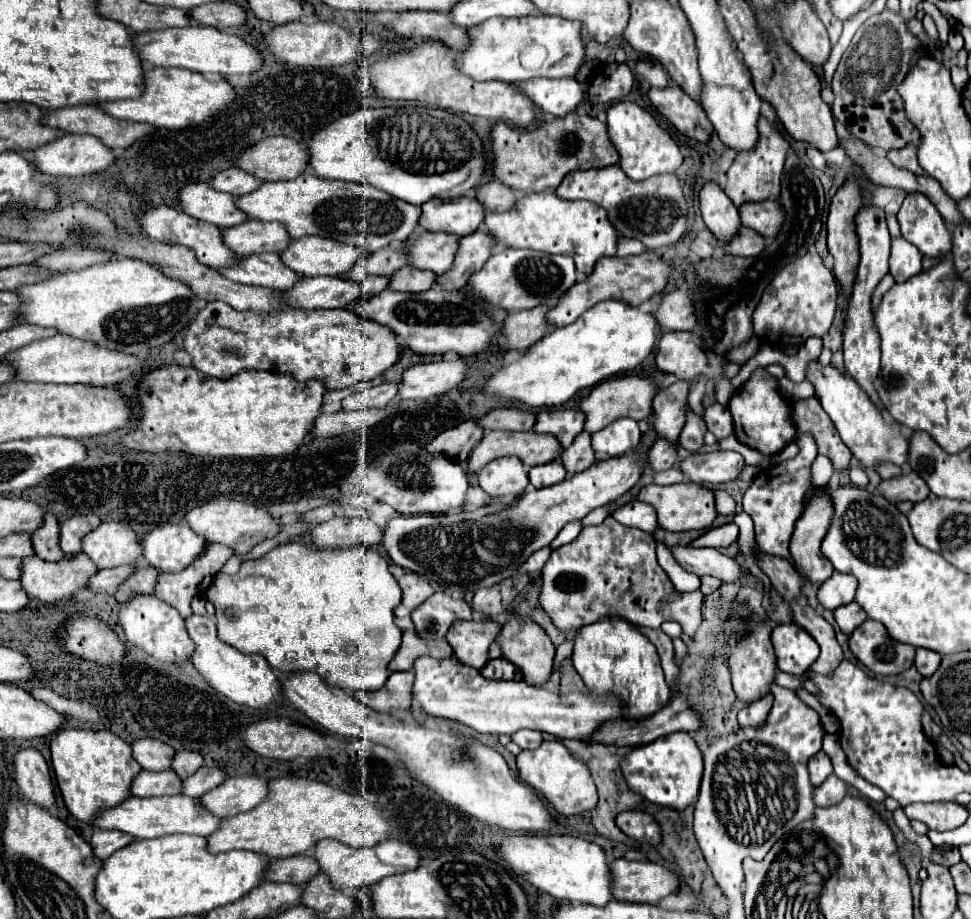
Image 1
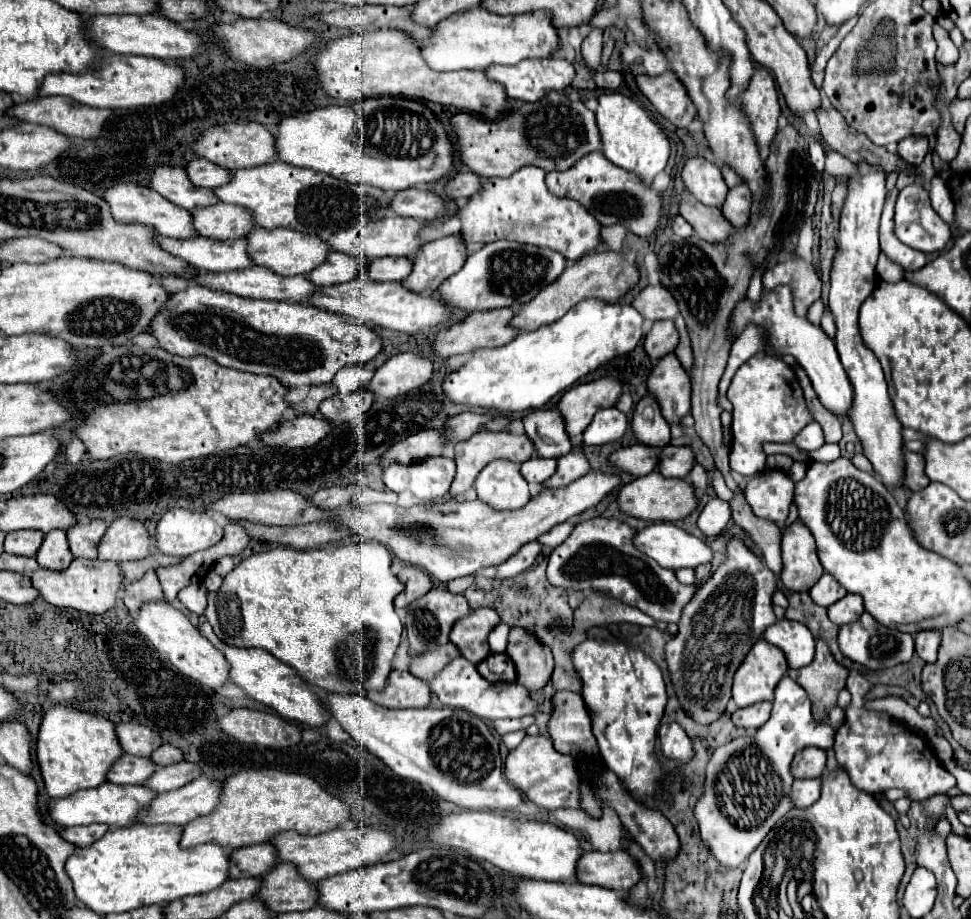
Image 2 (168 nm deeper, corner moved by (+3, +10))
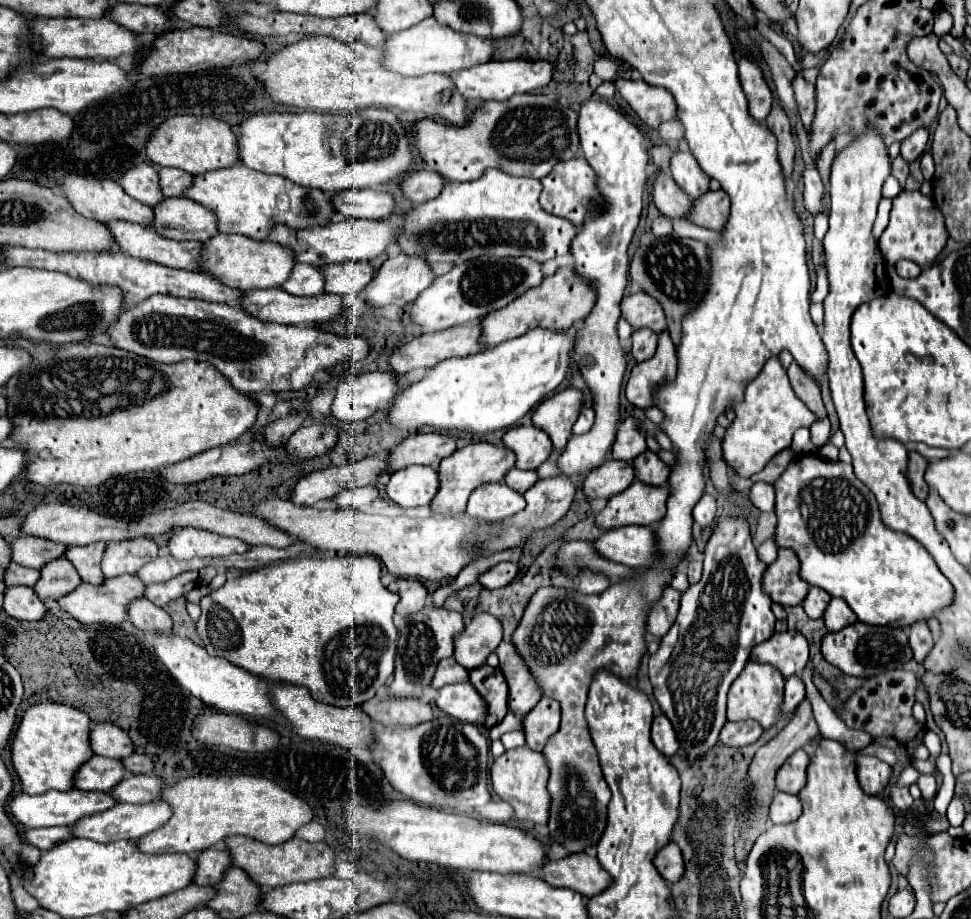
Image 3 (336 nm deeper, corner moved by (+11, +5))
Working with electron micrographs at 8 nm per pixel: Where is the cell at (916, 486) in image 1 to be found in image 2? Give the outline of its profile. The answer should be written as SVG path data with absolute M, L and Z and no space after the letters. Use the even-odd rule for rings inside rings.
M905 452L905 486L911 492L919 492L929 484L925 476L925 458L919 452Z

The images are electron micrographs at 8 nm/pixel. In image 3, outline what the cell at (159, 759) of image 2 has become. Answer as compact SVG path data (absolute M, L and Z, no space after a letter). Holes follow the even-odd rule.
M135 753L135 755L127 757L127 759L123 759L123 765L131 773L153 773L155 771L155 765L153 765L151 757L141 755L141 753Z

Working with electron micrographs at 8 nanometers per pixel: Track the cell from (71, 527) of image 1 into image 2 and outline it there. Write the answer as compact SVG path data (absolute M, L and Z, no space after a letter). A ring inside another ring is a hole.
M89 520L81 522L81 526L73 526L73 530L67 530L69 546L75 558L97 558L97 546L107 530L107 524L103 520Z

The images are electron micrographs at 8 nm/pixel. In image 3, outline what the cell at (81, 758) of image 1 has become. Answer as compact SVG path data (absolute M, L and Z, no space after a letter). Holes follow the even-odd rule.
M41 703L33 705L23 713L21 725L13 739L13 767L23 783L23 791L29 795L41 795L45 791L71 791L73 775L85 759L93 757L89 751L89 727L91 719L69 705Z

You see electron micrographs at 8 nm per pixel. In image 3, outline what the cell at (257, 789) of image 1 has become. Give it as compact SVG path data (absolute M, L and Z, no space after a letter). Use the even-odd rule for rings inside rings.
M157 799L153 803L141 803L141 805L117 803L115 807L111 807L111 811L103 811L103 813L91 815L87 819L81 819L71 829L73 829L75 837L87 837L87 839L93 839L93 841L99 841L99 843L109 843L109 841L139 839L143 835L149 835L151 831L165 825L169 819L171 819L171 807L163 799Z

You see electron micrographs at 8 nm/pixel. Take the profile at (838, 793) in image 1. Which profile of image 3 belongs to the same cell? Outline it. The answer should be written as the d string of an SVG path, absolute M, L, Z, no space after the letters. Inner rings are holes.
M777 793L769 807L769 817L773 823L791 823L801 815L801 801L797 795Z

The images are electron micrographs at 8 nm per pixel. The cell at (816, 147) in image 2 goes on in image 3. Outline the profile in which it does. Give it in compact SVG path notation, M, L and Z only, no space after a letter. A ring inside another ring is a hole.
M815 167L811 169L805 169L803 171L803 181L805 181L805 191L803 191L803 197L805 197L805 207L811 211L811 215L823 211L823 183L821 183L821 177L817 173Z

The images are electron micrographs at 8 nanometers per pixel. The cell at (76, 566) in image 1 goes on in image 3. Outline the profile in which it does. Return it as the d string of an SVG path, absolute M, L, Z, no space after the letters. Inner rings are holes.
M121 575L113 579L103 579L101 585L89 585L81 581L81 587L77 591L71 591L69 595L63 595L57 599L57 605L61 611L69 613L73 619L77 619L83 625L93 625L93 623L121 623L127 617L127 603L143 595L145 585L135 577L135 575Z

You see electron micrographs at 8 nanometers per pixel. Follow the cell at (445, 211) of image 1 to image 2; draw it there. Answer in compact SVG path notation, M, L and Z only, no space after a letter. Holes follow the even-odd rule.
M401 190L389 202L389 208L397 216L411 216L417 220L441 220L445 216L445 202L429 190Z

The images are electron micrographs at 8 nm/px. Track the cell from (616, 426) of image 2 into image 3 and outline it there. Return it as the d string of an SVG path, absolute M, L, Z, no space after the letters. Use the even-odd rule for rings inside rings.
M583 407L577 423L573 425L573 433L575 435L583 435L593 427L593 423L595 423L595 411L591 407Z

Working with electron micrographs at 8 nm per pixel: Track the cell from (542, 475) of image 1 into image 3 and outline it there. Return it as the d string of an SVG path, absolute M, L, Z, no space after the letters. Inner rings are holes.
M517 467L505 475L505 483L517 493L525 493L529 487L533 487L533 483L537 483L537 479L539 477L535 471L521 471Z

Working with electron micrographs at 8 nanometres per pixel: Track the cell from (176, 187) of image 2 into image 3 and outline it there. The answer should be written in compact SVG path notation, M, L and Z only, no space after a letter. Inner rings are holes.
M147 163L129 169L121 177L121 187L131 197L135 197L137 201L141 201L141 203L145 203L149 207L157 207L157 203L165 201L165 197L161 195L159 179L157 179L157 169L147 165Z

